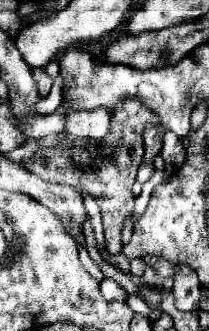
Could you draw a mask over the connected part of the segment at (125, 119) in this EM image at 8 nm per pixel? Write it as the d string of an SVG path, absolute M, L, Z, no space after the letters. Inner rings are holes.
M125 98L117 102L117 108L111 112L111 130L103 140L89 140L89 138L79 138L79 136L69 136L69 134L51 134L45 138L45 144L31 156L25 158L21 164L29 172L39 174L47 182L55 184L67 184L75 186L77 192L91 194L95 200L103 200L101 204L101 218L103 218L103 228L105 228L105 250L109 254L119 254L121 252L121 226L125 216L133 210L133 194L131 186L137 176L137 168L143 158L143 132L145 126L159 126L159 138L165 138L165 128L161 128L159 116L151 112L147 106L143 106L135 98ZM73 170L83 170L87 176L79 176Z

